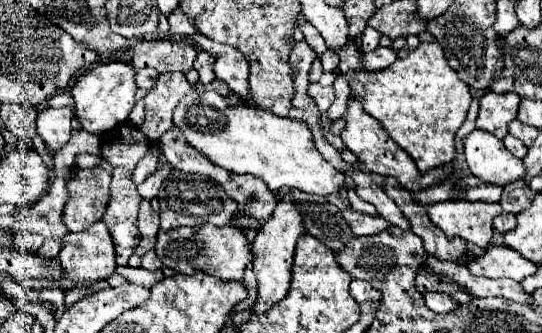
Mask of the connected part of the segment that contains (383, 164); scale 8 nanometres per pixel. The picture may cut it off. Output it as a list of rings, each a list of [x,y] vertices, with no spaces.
[[[349,98],[349,100],[347,100],[347,112],[343,114],[343,120],[345,120],[345,128],[343,128],[343,132],[341,132],[341,140],[343,140],[345,146],[361,160],[361,166],[363,166],[365,170],[369,170],[371,174],[375,172],[375,174],[381,174],[381,176],[393,176],[393,178],[399,180],[399,184],[401,184],[405,190],[419,192],[419,190],[425,190],[427,186],[431,186],[431,184],[435,184],[435,182],[451,176],[451,172],[453,172],[453,166],[447,164],[447,166],[443,166],[443,168],[439,168],[439,170],[431,170],[431,174],[423,174],[423,176],[421,176],[421,174],[415,170],[415,162],[411,162],[411,156],[407,156],[407,154],[387,136],[387,132],[383,130],[383,126],[381,126],[375,118],[371,118],[371,116],[363,110],[361,102],[355,100],[355,98]]]

